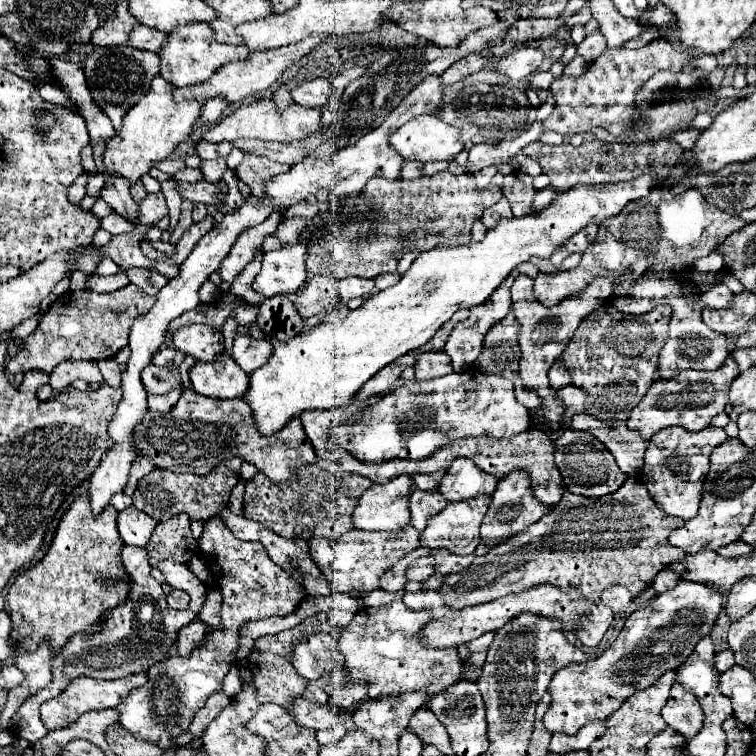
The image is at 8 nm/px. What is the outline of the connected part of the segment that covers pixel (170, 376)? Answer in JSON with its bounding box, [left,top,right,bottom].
[141,364,183,394]

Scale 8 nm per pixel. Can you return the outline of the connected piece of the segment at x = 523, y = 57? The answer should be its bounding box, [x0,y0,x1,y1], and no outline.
[495,46,545,80]

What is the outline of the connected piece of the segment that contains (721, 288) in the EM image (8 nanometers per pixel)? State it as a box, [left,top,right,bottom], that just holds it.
[697,284,733,308]

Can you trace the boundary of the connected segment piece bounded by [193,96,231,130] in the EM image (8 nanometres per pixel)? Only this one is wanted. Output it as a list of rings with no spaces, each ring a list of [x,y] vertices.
[[[215,96],[215,98],[207,100],[207,102],[205,102],[205,108],[201,110],[201,118],[199,118],[199,122],[193,126],[193,130],[195,130],[197,126],[205,124],[205,122],[213,122],[213,120],[217,120],[229,106],[231,106],[231,102],[225,100],[225,98],[221,98],[221,96]]]

